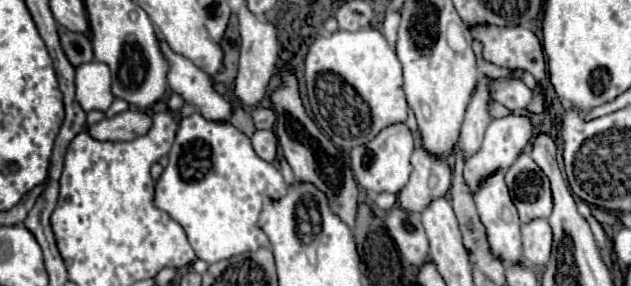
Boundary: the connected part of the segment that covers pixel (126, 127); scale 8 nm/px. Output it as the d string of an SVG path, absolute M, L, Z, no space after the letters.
M124 111L112 119L102 119L96 125L90 125L90 135L96 139L110 141L132 141L136 137L146 135L152 129L152 117L146 111Z

